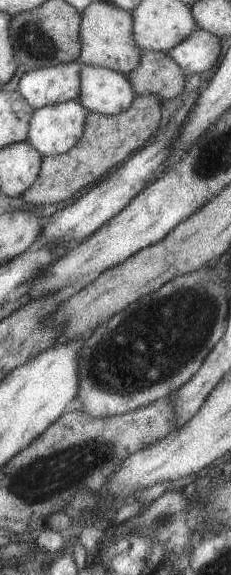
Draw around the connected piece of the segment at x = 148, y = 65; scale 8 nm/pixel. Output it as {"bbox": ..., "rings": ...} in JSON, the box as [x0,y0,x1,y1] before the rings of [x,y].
{"bbox":[127,51,185,101],"rings":[[[142,51],[138,66],[127,79],[135,95],[152,94],[163,101],[176,98],[184,90],[185,75],[168,53]]]}

